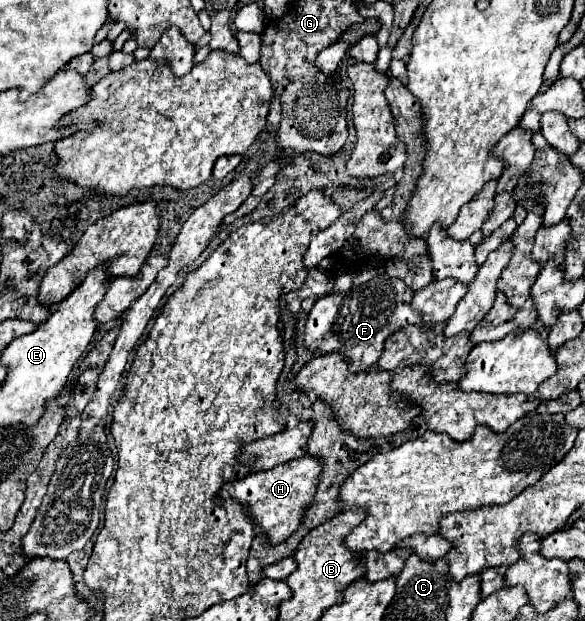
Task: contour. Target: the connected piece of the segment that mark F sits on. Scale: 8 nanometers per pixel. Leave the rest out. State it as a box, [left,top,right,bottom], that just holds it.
[304,274,422,372]

